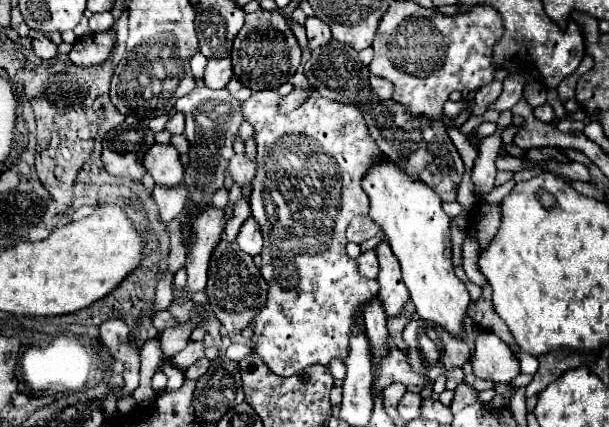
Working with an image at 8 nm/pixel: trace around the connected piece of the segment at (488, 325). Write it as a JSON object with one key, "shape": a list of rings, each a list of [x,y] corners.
{"shape":[[[484,285],[484,287],[482,287],[482,295],[480,295],[478,301],[470,301],[470,305],[468,305],[468,315],[472,317],[472,321],[474,321],[480,329],[498,333],[498,337],[504,339],[504,341],[510,345],[510,349],[514,351],[514,355],[520,353],[520,349],[518,349],[512,333],[508,333],[508,327],[504,325],[504,321],[496,315],[496,311],[494,311],[494,307],[492,307],[492,289],[490,289],[490,285]]]}

